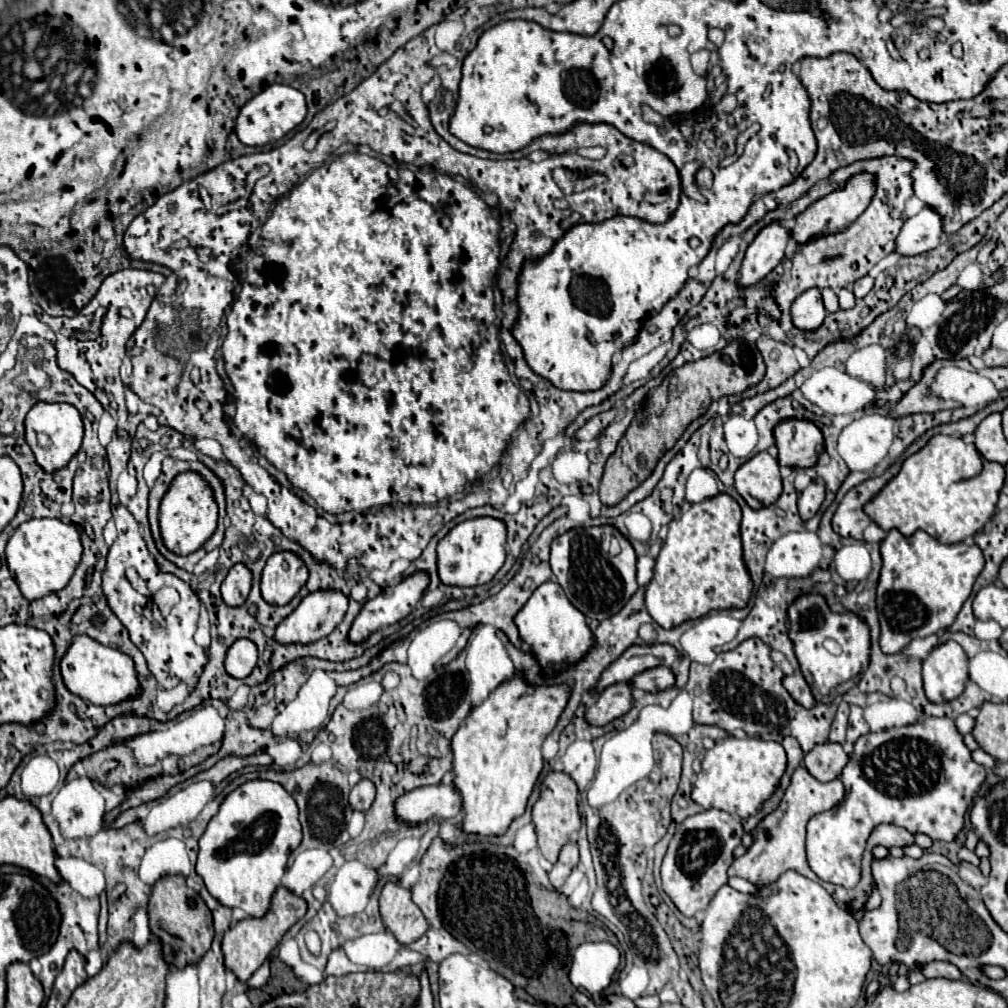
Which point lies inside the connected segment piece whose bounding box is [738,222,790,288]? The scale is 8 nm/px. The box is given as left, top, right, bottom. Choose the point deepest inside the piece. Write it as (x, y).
(767, 250)

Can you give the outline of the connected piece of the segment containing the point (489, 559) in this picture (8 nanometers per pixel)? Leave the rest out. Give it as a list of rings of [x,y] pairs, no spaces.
[[[474,518],[454,526],[438,542],[438,578],[446,586],[480,586],[490,582],[506,558],[506,524],[494,518]]]

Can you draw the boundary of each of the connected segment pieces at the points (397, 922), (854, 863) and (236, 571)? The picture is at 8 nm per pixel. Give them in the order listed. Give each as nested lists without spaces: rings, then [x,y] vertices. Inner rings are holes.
[[[388,882],[382,888],[380,916],[384,926],[402,946],[416,942],[428,930],[428,922],[420,908],[412,902],[410,890],[394,882]]]
[[[928,718],[910,726],[860,736],[854,744],[854,752],[850,754],[848,764],[840,774],[840,780],[846,788],[846,796],[836,808],[810,818],[806,852],[808,864],[820,880],[844,888],[854,888],[860,880],[860,862],[866,840],[878,824],[894,824],[906,828],[910,834],[922,832],[928,834],[932,840],[952,842],[964,828],[964,814],[970,808],[980,786],[984,784],[986,770],[972,760],[972,754],[966,748],[962,734],[956,730],[954,720]]]
[[[244,564],[232,566],[220,588],[222,600],[228,606],[242,606],[250,592],[250,580],[252,580],[252,574]]]

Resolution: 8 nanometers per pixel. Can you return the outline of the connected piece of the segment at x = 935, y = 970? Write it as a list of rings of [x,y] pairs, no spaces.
[[[928,962],[926,966],[920,966],[920,972],[926,978],[952,978],[952,980],[962,978],[960,970],[950,962]]]

